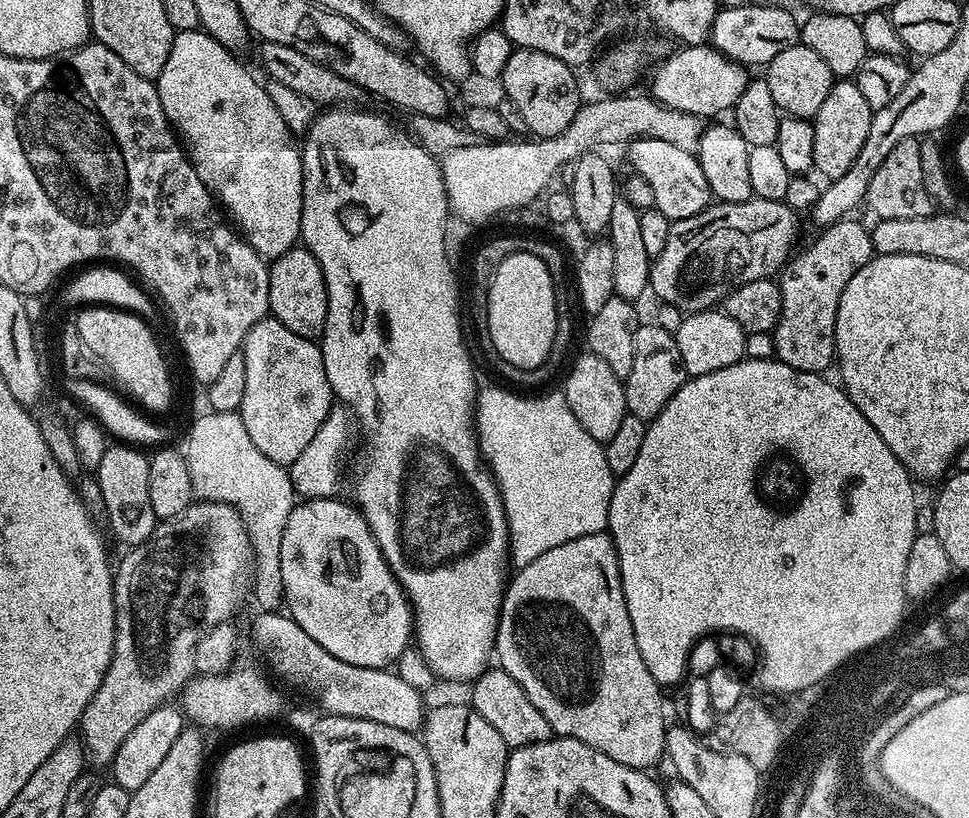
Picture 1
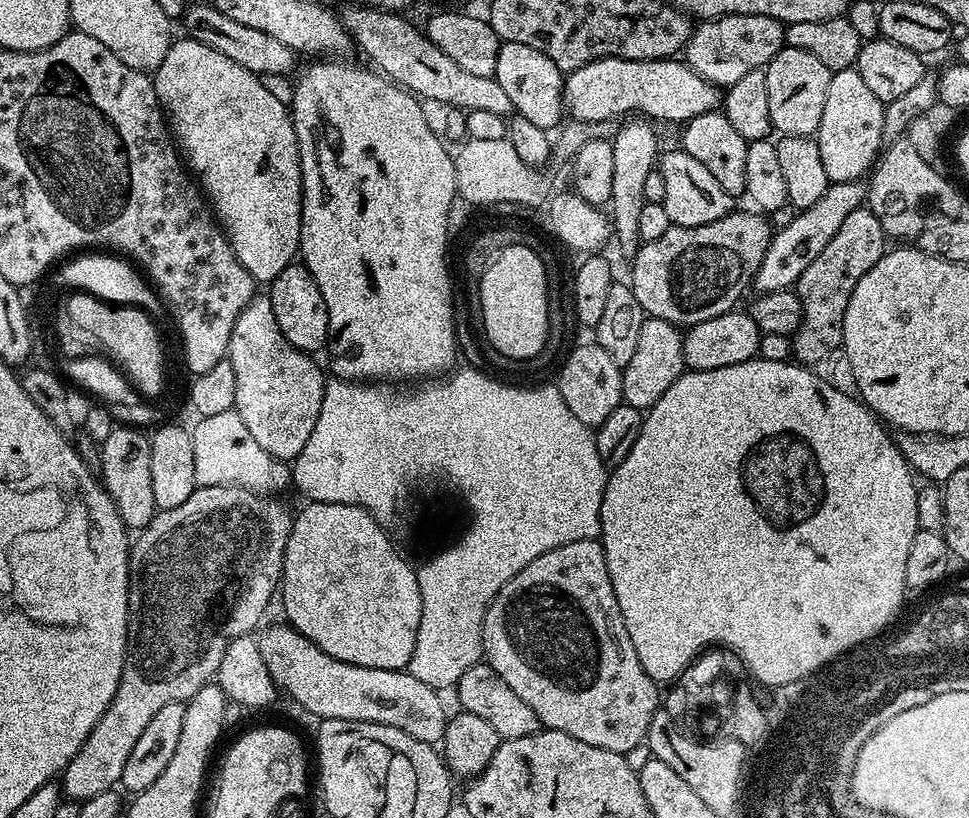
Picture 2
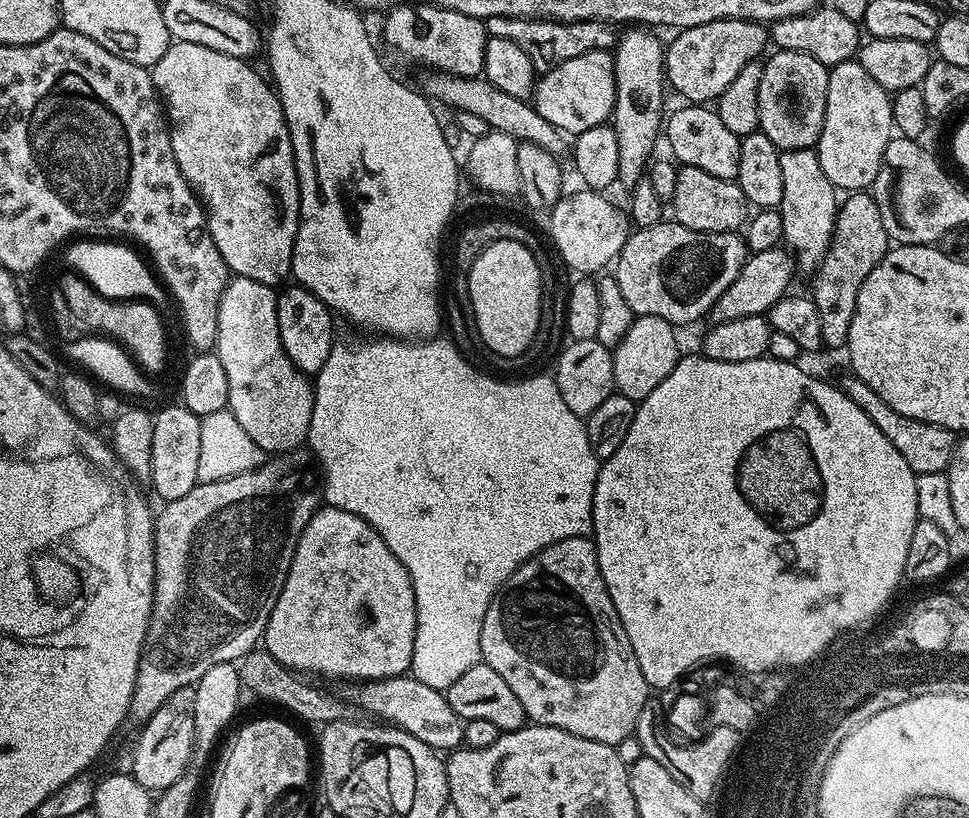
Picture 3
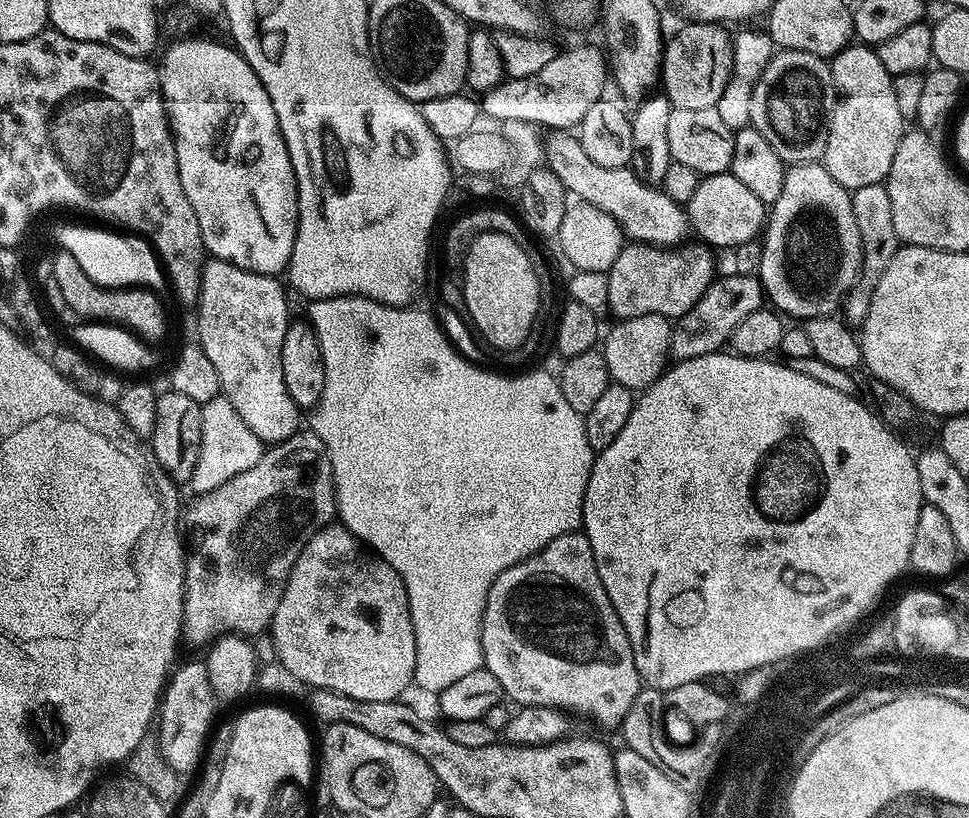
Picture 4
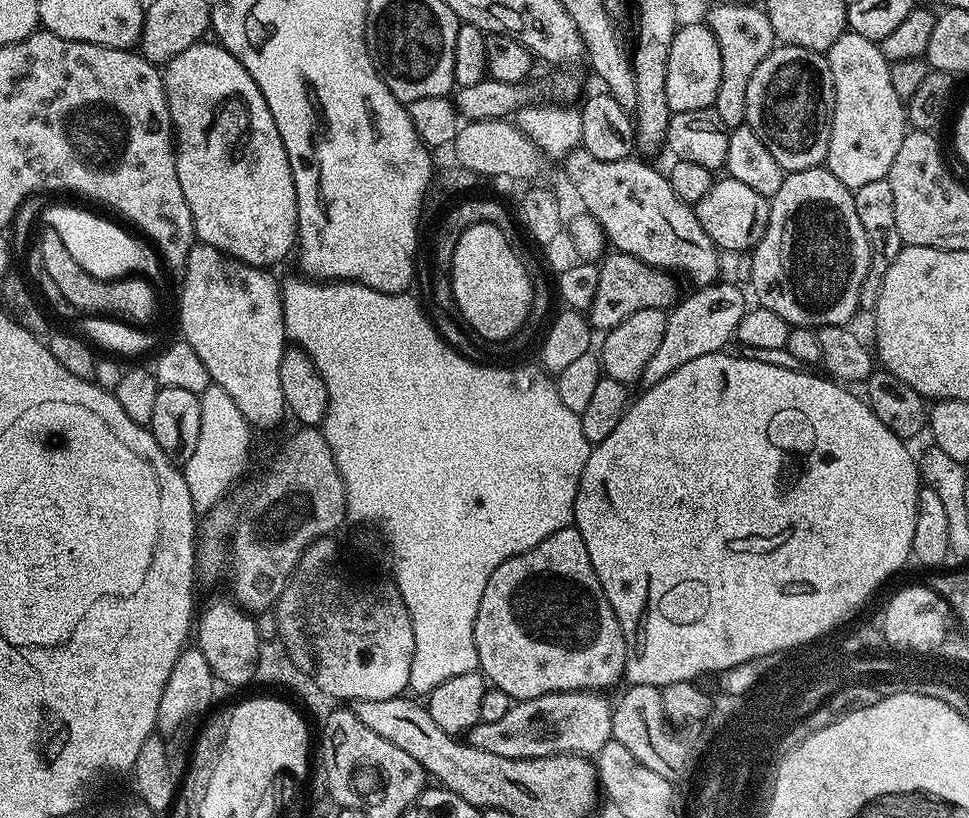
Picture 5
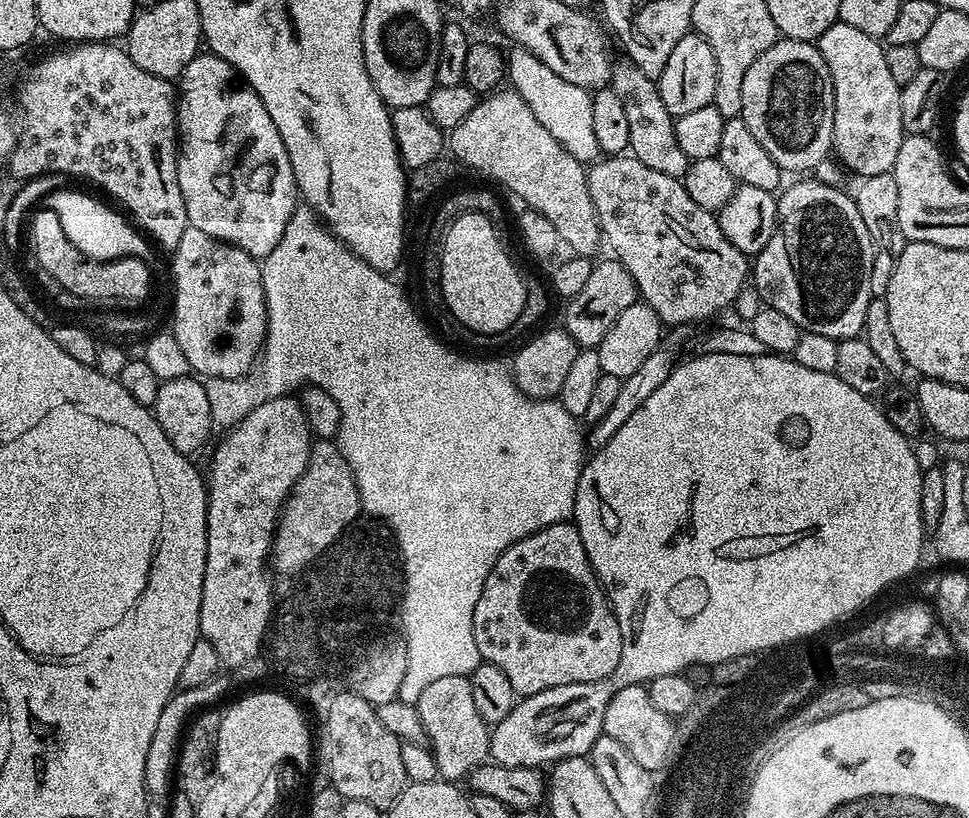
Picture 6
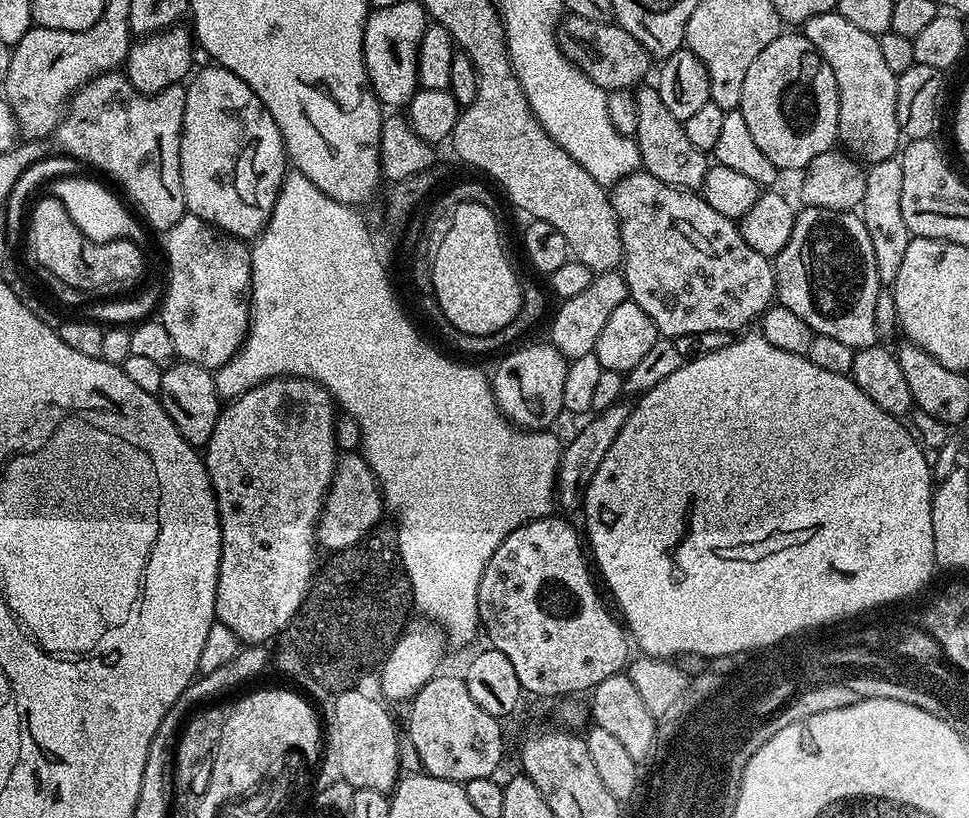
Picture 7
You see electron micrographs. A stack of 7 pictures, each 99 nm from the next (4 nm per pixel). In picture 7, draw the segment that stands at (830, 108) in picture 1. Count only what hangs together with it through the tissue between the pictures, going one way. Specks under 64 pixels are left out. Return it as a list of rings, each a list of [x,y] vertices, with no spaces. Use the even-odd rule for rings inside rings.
[[[835,10],[818,14],[802,25],[802,35],[830,66],[838,86],[838,137],[856,160],[871,166],[893,159],[902,144],[896,117],[896,78],[882,58],[879,39],[852,25]]]

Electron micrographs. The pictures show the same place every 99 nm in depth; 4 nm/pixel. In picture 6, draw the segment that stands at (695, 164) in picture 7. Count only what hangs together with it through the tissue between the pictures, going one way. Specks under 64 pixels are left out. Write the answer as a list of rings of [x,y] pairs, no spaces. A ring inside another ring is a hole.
[[[620,58],[613,63],[610,86],[626,110],[626,119],[630,125],[628,147],[631,155],[642,162],[642,166],[658,170],[658,174],[683,178],[690,161],[686,154],[682,154],[682,146],[678,146],[678,138],[674,134],[676,121],[670,110],[666,110],[666,102],[662,102],[659,83],[653,77],[642,74],[633,60]]]

